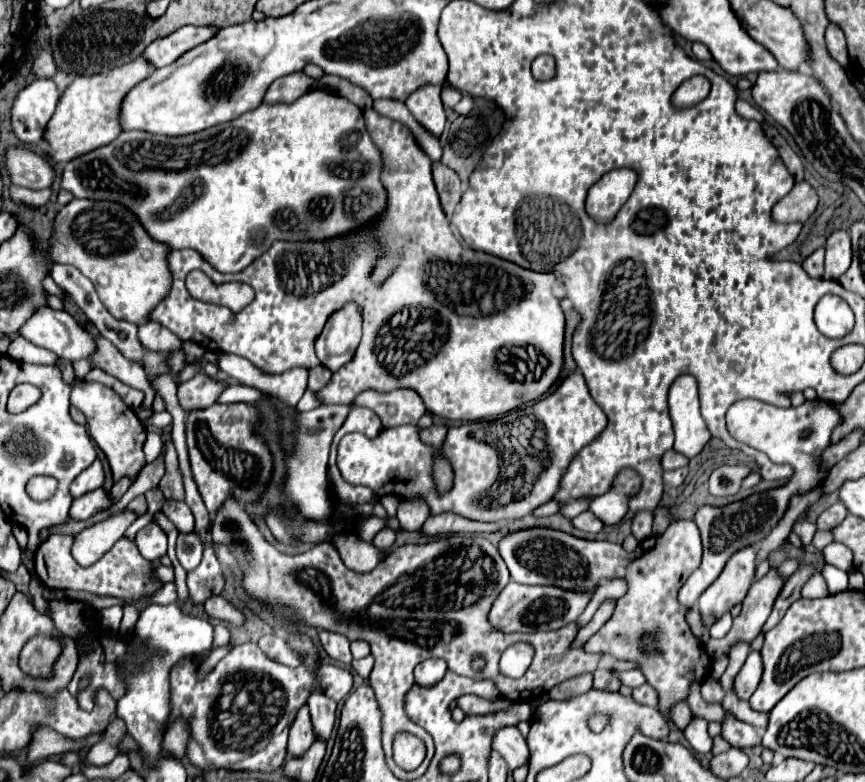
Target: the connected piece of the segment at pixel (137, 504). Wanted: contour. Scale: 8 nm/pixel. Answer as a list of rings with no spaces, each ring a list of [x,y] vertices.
[[[139,495],[134,498],[127,507],[123,510],[119,511],[118,513],[122,513],[124,511],[132,511],[137,516],[142,516],[147,512],[147,503],[144,495]]]

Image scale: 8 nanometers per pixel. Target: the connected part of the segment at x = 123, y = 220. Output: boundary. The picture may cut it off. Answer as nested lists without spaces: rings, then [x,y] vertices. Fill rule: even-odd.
[[[74,198],[54,218],[54,232],[50,238],[50,260],[58,264],[72,264],[86,278],[90,278],[90,282],[94,284],[100,296],[100,302],[118,320],[126,320],[138,326],[148,322],[148,314],[158,304],[158,300],[166,296],[172,284],[172,276],[166,262],[168,254],[170,254],[170,248],[164,244],[156,244],[144,232],[136,216],[116,202],[96,202],[96,200]]]

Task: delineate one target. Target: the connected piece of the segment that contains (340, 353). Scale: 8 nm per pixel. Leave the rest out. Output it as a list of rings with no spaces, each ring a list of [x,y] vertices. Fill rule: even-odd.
[[[346,304],[334,318],[336,322],[328,322],[316,340],[316,356],[330,372],[352,360],[362,336],[362,316],[356,304]]]

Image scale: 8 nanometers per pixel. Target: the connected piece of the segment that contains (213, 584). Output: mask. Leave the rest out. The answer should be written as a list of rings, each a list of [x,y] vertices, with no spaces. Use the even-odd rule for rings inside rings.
[[[212,544],[204,546],[204,558],[200,562],[200,566],[192,572],[188,572],[188,590],[194,602],[202,604],[206,598],[222,592],[224,588],[224,576],[222,576],[222,568],[220,562],[214,554]]]

